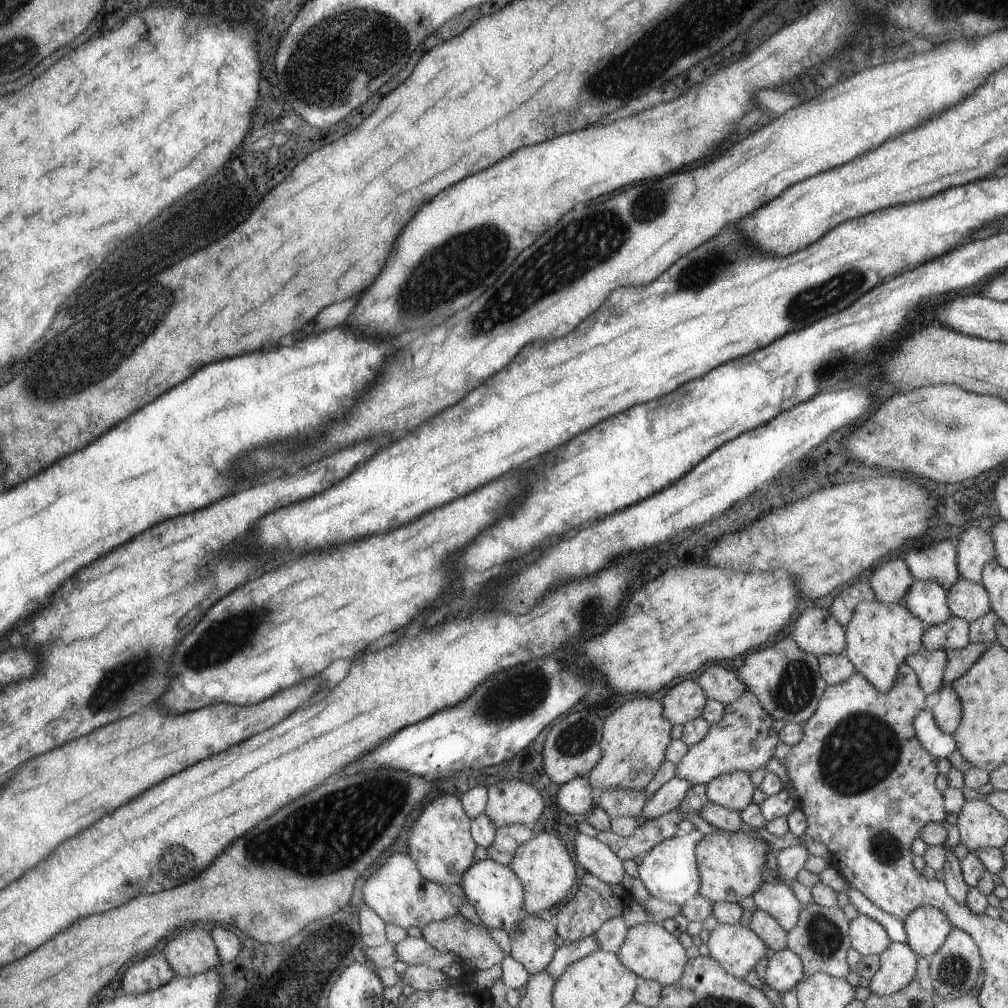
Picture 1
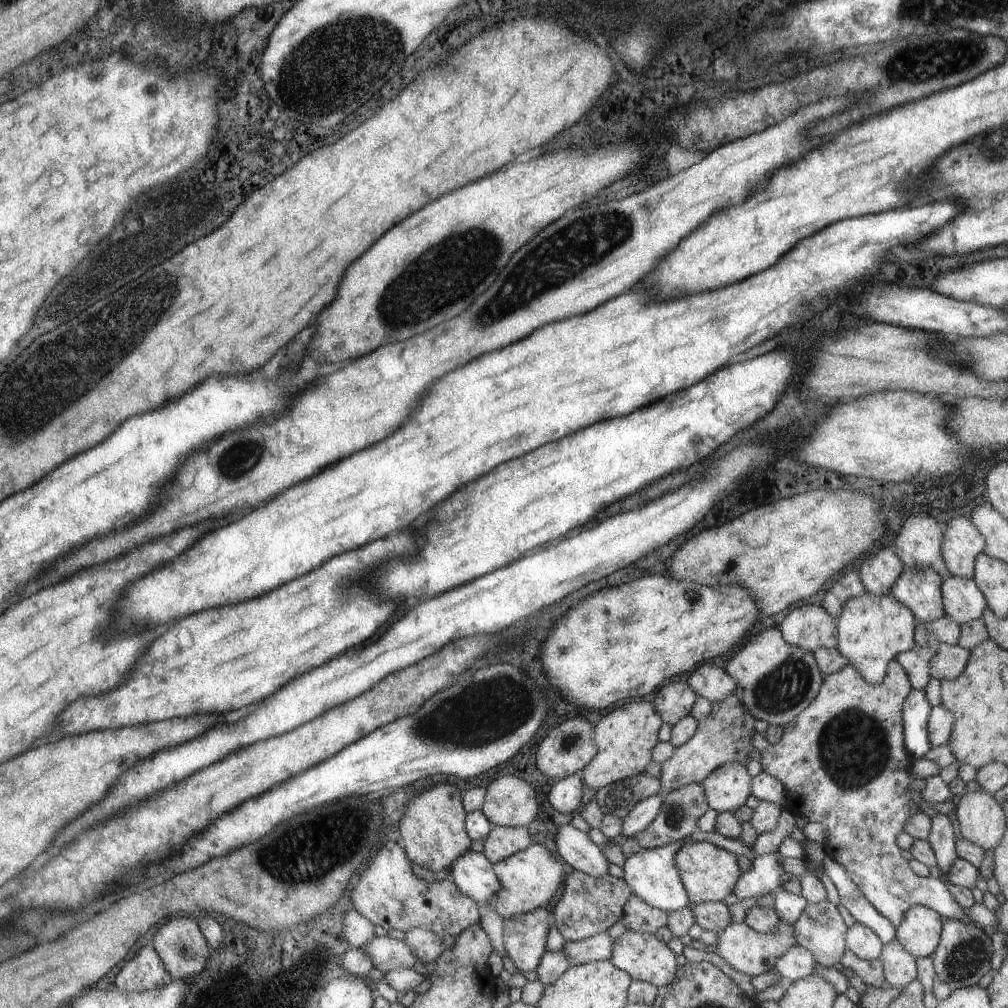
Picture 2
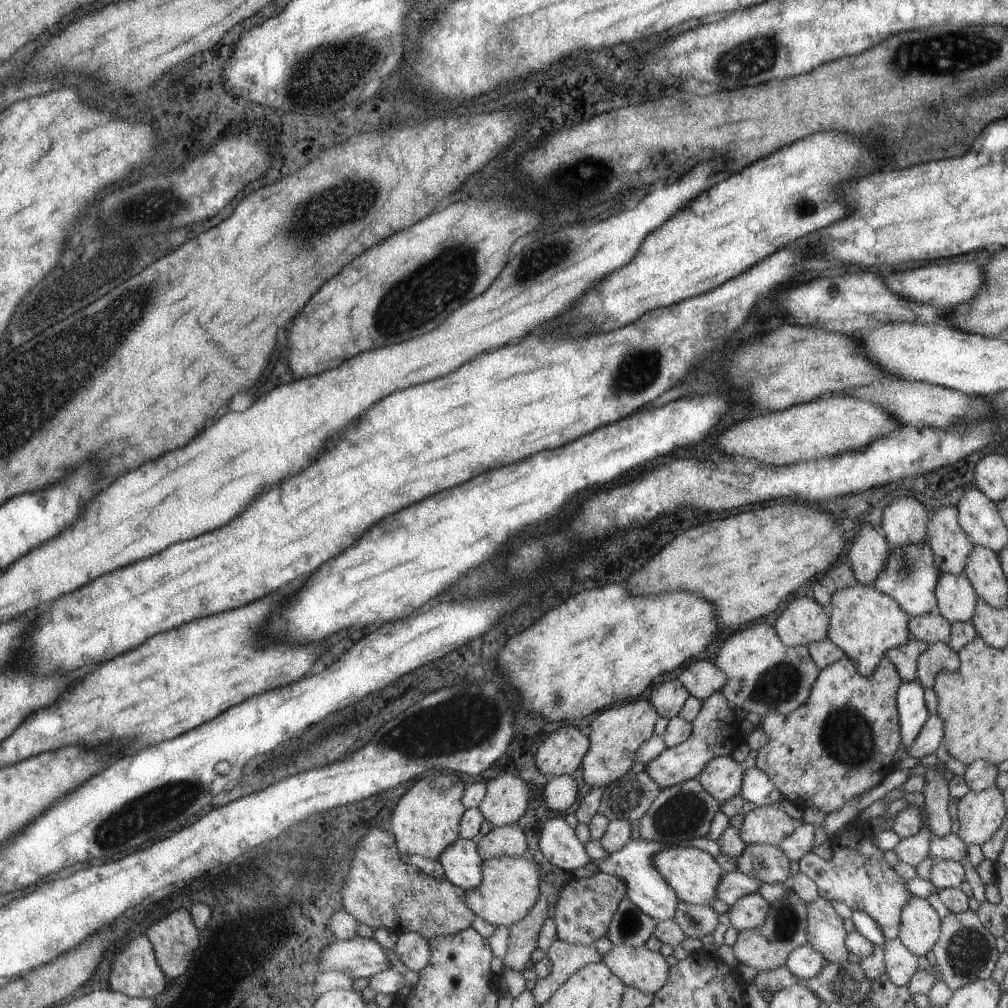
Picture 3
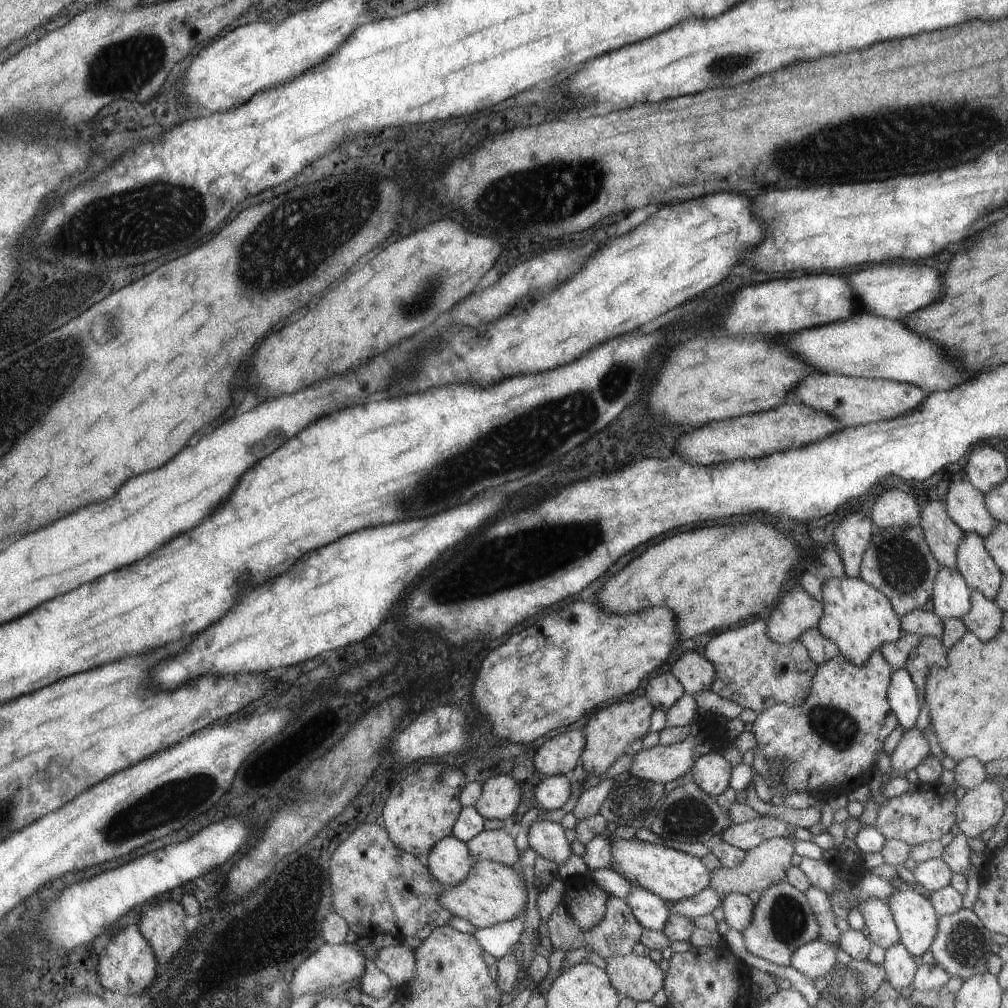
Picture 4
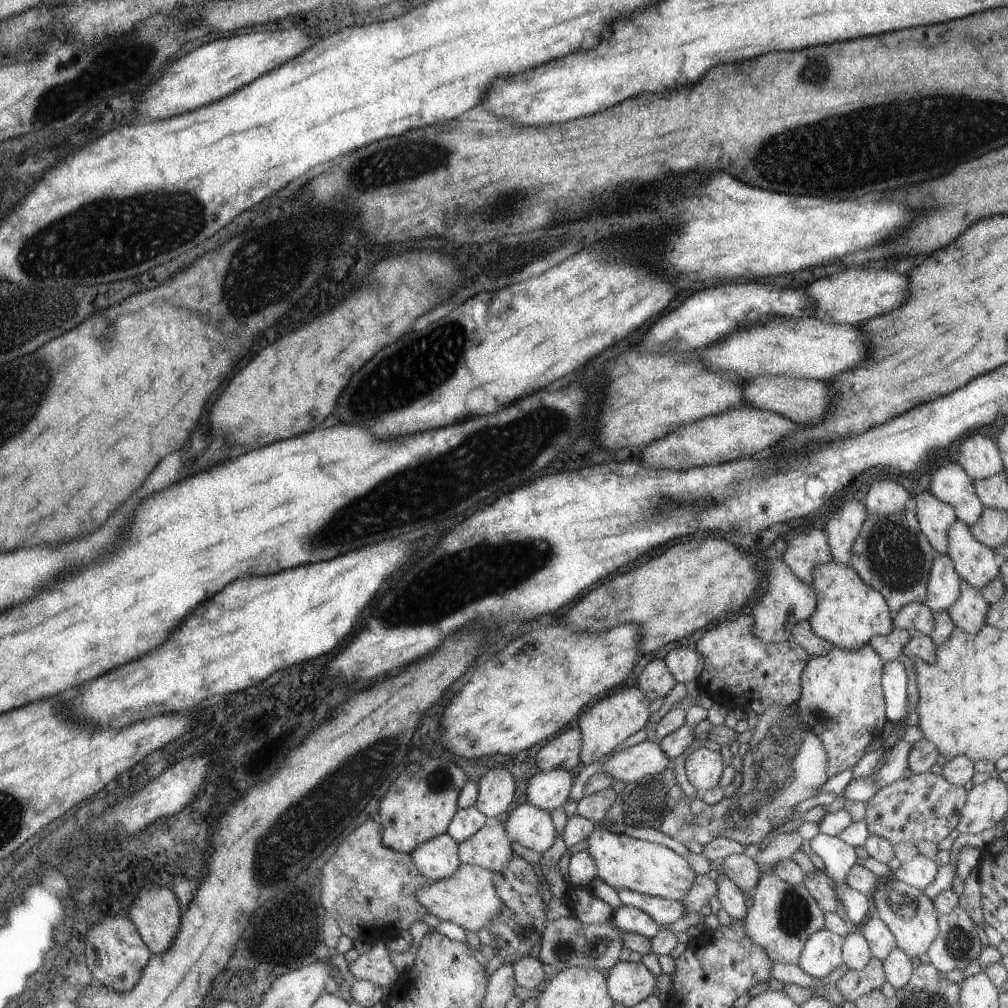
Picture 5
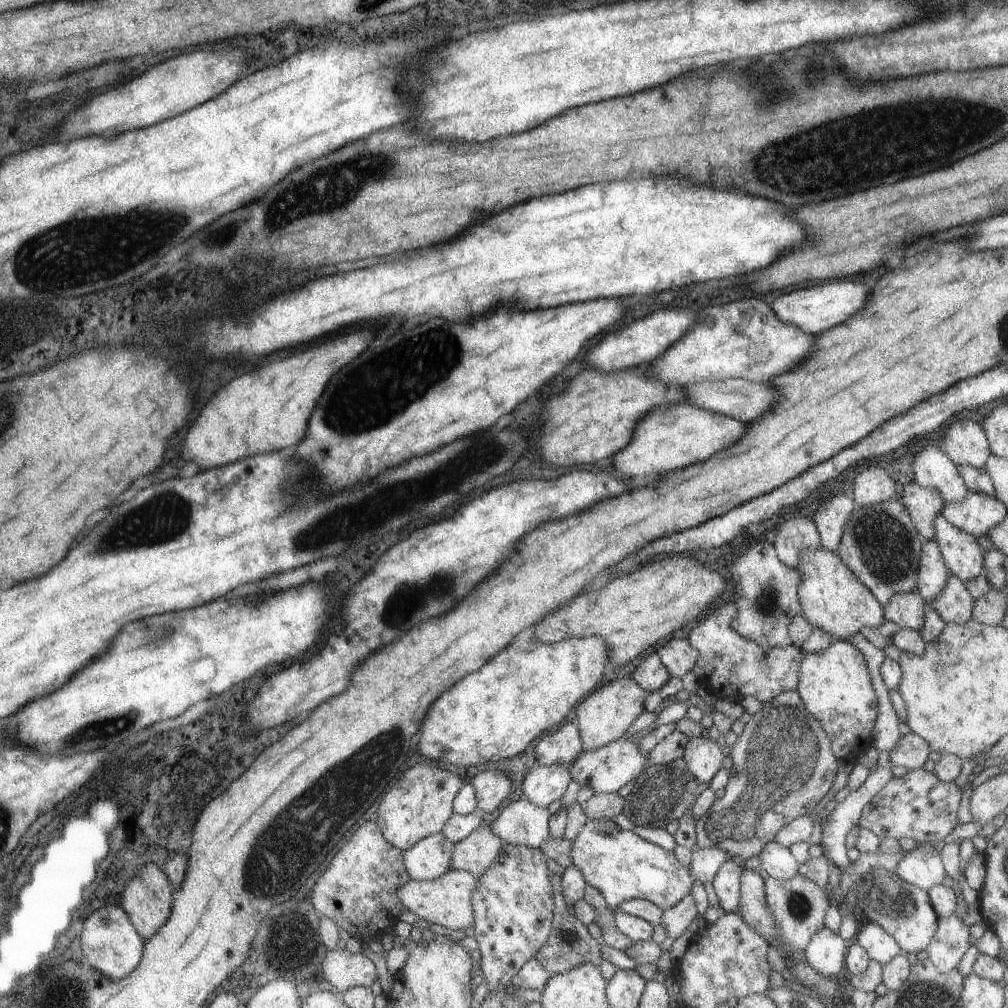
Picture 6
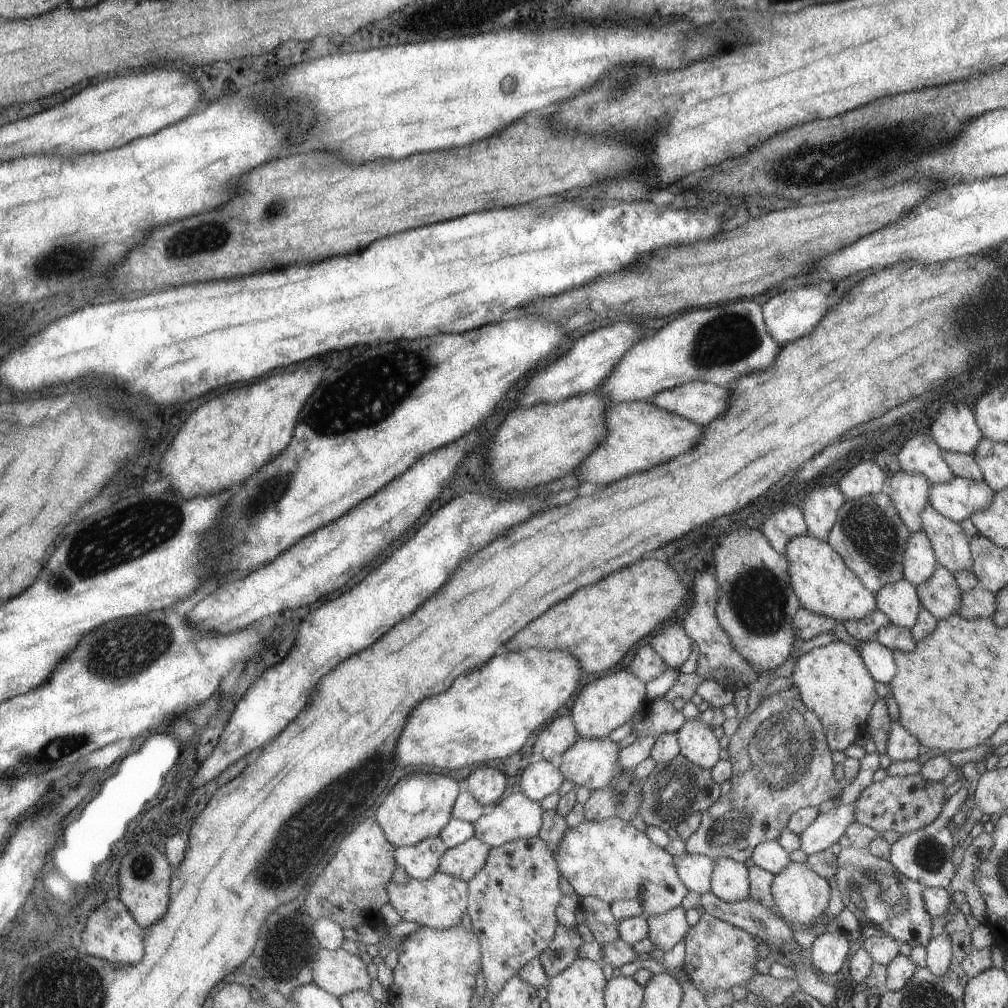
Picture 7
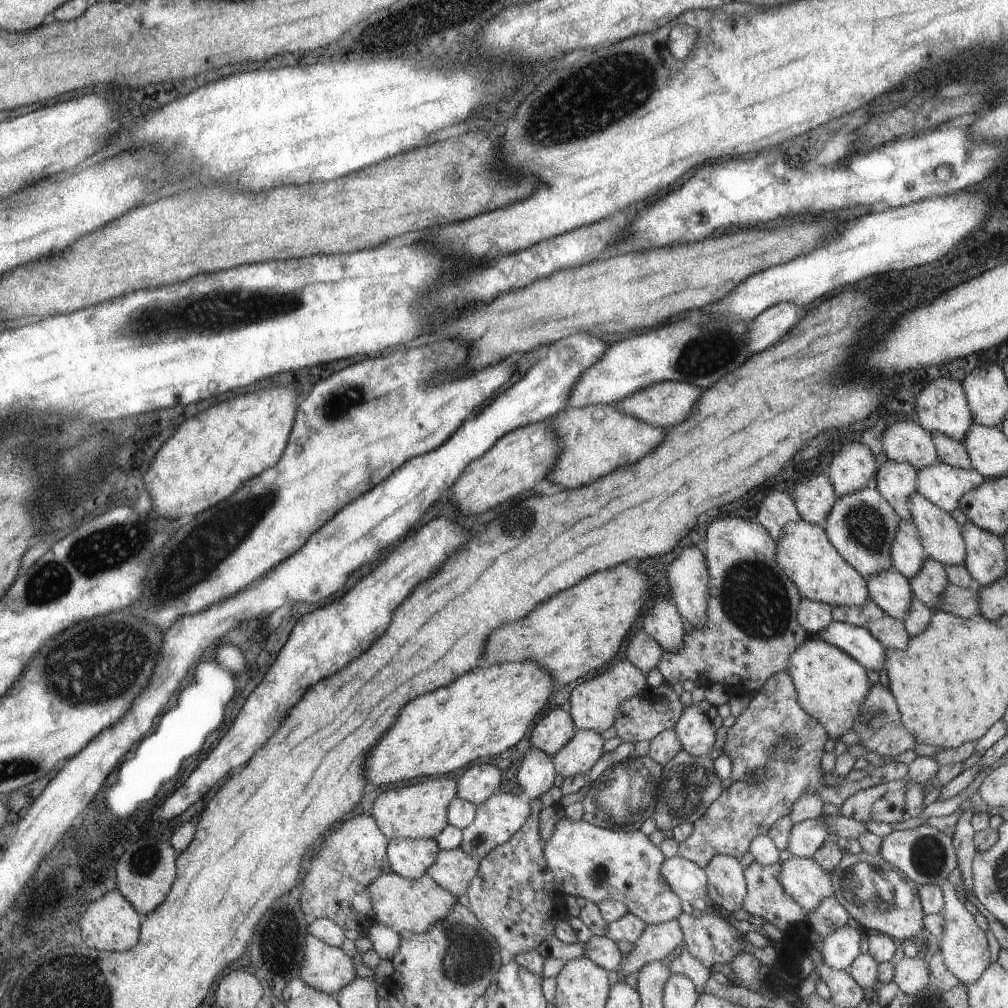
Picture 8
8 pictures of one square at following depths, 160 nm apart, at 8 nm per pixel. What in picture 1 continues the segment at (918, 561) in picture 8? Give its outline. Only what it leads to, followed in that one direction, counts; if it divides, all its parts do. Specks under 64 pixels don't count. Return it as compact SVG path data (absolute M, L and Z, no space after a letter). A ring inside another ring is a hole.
M961 576L949 591L946 591L946 601L951 615L969 624L990 610L990 598L986 589Z

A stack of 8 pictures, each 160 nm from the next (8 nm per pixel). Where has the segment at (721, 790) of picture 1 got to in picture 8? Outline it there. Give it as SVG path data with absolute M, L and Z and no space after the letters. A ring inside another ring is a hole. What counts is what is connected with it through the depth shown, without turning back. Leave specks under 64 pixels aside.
M694 703L683 708L680 719L673 729L681 741L682 750L690 755L705 756L712 749L715 728Z

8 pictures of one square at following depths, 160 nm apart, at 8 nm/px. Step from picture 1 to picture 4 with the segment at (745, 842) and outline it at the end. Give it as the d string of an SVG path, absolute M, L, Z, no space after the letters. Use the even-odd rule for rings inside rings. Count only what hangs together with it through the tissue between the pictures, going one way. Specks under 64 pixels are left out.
M635 838L612 839L611 868L623 875L631 883L642 886L643 889L657 895L665 902L675 902L697 895L710 882L710 873L701 862L700 857L684 853L680 846L665 847L646 843Z

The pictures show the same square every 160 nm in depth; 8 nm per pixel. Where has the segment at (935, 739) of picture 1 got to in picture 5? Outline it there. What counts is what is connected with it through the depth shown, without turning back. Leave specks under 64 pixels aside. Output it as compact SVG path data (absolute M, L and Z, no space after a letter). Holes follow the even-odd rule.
M898 659L886 661L883 667L882 685L886 695L887 720L896 723L905 720L907 712L907 674Z

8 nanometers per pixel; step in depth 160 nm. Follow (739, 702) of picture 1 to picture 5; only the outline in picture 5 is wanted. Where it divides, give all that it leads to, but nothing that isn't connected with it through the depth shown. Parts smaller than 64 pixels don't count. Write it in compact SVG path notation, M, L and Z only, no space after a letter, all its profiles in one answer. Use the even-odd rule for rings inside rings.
M648 739L629 747L619 746L604 757L602 772L625 784L658 775L673 762L657 743Z

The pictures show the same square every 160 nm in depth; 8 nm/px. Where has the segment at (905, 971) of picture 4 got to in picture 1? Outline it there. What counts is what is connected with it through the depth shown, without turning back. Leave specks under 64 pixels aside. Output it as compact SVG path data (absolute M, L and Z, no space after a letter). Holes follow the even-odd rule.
M891 943L878 955L880 966L869 979L869 992L886 996L904 988L916 970L918 957L906 943Z

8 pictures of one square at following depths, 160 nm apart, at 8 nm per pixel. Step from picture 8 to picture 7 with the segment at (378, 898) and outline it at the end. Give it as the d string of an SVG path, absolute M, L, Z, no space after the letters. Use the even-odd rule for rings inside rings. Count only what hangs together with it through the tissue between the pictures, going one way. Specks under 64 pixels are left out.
M434 872L426 879L408 877L404 884L397 884L391 880L386 884L387 897L390 905L403 921L415 922L421 927L449 930L460 923L467 910L469 886L467 882L459 880L447 873Z

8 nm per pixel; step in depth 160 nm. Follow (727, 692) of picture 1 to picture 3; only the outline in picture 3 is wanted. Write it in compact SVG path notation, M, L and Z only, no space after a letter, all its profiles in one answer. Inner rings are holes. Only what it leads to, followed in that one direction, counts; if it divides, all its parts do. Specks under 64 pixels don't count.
M697 660L689 664L689 666L679 674L678 680L685 686L687 693L703 701L705 698L714 695L715 692L720 692L722 688L726 686L727 676L717 665L707 662L707 660Z

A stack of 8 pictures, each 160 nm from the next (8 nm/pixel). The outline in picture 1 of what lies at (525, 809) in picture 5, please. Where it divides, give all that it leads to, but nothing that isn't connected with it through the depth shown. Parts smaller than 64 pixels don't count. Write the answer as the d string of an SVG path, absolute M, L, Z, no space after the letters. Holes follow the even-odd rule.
M578 832L574 834L574 839L575 860L583 867L585 873L593 874L605 884L621 885L624 873L622 861L613 850L595 838Z

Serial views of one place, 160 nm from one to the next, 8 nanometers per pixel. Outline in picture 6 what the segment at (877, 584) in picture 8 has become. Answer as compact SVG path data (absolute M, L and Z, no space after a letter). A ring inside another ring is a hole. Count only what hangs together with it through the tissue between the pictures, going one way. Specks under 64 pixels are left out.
M913 591L891 596L891 602L885 606L883 613L887 622L920 631L926 624L927 606L921 594Z

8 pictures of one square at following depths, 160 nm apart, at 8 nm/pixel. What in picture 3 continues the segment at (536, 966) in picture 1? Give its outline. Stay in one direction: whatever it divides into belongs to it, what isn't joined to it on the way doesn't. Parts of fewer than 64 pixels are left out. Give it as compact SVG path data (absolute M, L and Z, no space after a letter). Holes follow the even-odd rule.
M539 896L536 900L535 907L523 916L518 923L509 926L507 934L507 953L502 959L505 968L514 972L520 972L525 969L525 964L537 944L537 934L541 930L543 920L547 918L547 902L544 896Z

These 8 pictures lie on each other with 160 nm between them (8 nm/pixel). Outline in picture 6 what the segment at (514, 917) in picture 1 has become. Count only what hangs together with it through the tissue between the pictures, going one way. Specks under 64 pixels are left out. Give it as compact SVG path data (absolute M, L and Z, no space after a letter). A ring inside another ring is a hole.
M442 832L419 840L403 855L407 874L412 880L434 880L450 870L454 845Z

